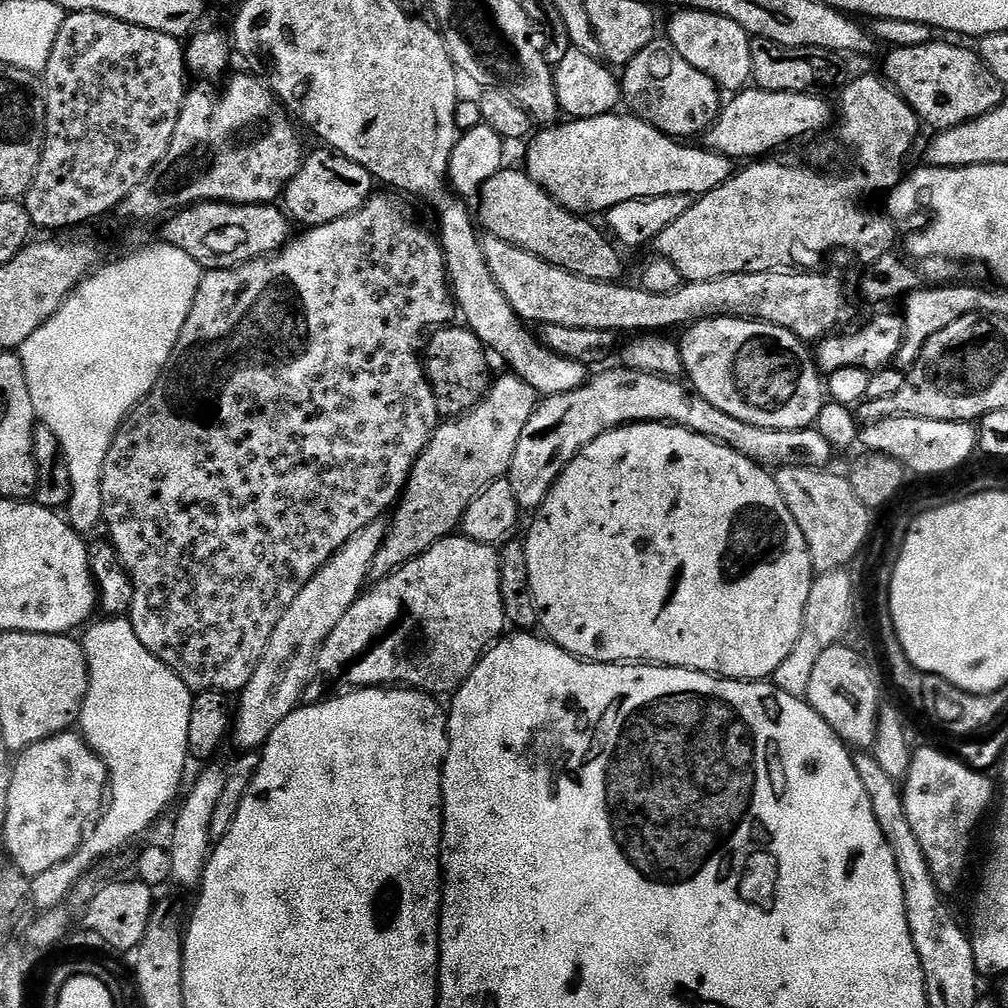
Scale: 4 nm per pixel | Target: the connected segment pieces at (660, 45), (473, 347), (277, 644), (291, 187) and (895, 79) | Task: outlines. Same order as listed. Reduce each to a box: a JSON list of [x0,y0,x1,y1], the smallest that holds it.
[[622,38,722,138],[422,326,490,418],[230,526,382,750],[282,150,374,228],[882,38,1006,130]]

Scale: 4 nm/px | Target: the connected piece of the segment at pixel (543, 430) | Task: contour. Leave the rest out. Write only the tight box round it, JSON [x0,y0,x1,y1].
[506,368,834,509]

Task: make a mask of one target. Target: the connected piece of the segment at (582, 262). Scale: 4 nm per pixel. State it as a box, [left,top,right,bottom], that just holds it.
[478,166,624,282]

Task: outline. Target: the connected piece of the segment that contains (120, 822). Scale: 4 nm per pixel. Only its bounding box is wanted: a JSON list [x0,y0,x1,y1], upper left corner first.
[30,618,194,910]

